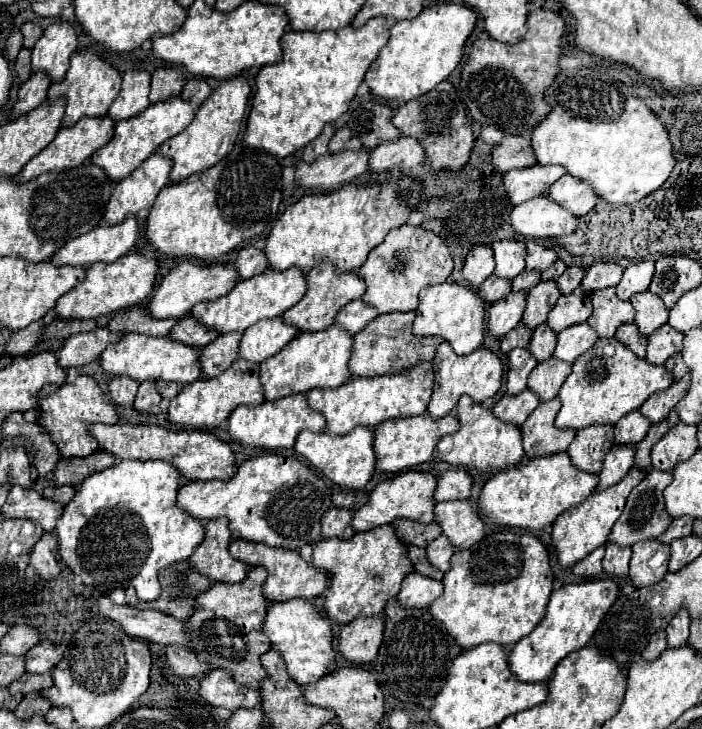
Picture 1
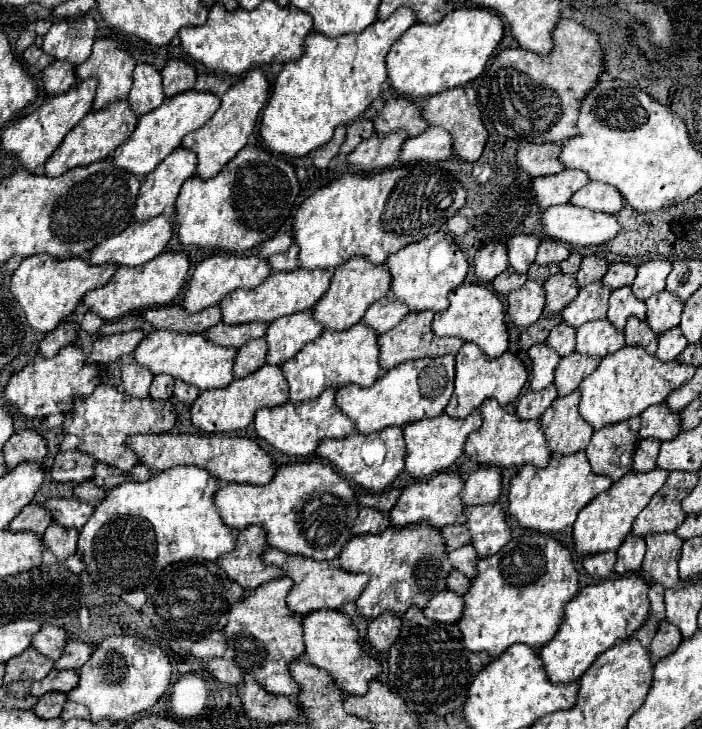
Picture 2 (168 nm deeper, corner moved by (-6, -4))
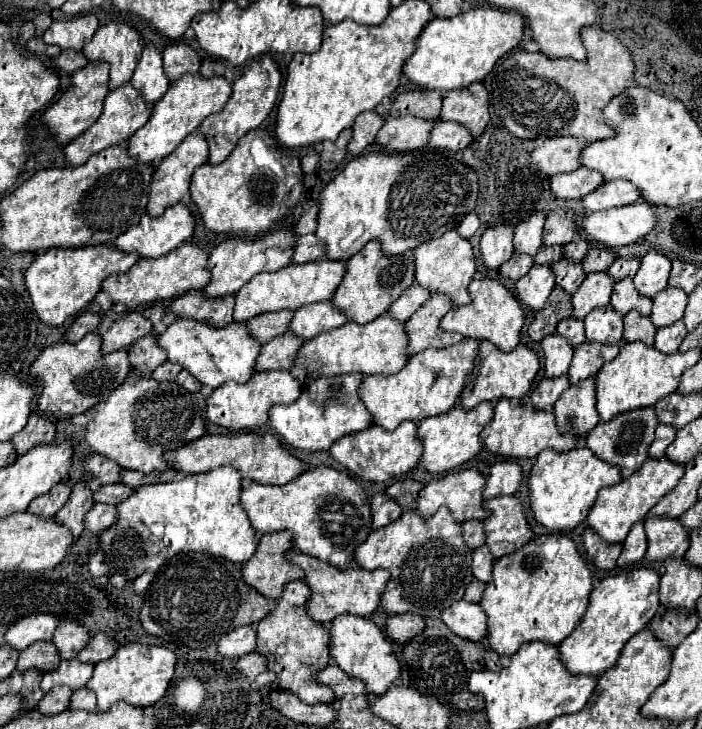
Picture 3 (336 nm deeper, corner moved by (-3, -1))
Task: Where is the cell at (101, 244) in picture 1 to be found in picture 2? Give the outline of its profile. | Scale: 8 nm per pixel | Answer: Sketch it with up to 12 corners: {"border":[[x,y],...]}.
{"border":[[168,216],[132,224],[92,250],[92,264],[138,266],[172,238]]}

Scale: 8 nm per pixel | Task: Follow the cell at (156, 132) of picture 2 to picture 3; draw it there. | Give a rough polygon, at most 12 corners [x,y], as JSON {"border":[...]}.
{"border":[[185,75],[127,141],[141,163],[167,157],[231,95],[225,77]]}

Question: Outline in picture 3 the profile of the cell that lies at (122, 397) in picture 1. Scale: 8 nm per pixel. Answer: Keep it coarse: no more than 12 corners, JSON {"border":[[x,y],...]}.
{"border":[[149,333],[127,353],[131,367],[149,375],[165,361],[165,351]]}

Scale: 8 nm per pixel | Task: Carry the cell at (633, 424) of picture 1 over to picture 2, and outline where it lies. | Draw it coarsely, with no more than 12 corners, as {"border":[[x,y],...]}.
{"border":[[656,404],[642,414],[640,438],[672,440],[680,412]]}

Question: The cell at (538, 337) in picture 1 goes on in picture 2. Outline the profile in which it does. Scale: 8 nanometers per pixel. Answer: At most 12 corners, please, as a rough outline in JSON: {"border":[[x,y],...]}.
{"border":[[566,322],[558,324],[548,346],[560,356],[576,348],[576,330]]}

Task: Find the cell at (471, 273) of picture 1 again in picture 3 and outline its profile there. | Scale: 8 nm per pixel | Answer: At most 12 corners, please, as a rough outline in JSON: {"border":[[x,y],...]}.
{"border":[[491,227],[479,251],[487,269],[499,269],[513,255],[513,227]]}

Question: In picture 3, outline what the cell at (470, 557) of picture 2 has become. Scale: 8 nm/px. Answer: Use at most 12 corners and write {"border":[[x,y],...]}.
{"border":[[485,545],[473,549],[473,577],[491,581],[493,555]]}

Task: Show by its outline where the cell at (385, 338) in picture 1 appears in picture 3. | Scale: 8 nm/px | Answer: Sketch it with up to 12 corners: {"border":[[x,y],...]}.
{"border":[[447,295],[429,303],[405,321],[407,355],[459,343],[459,333],[439,329],[453,309]]}

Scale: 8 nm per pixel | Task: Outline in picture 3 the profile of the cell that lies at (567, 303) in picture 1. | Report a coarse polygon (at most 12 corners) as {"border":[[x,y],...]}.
{"border":[[589,273],[571,297],[573,317],[609,305],[615,281]]}

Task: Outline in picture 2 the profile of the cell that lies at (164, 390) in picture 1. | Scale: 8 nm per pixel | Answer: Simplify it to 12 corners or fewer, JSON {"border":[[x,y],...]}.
{"border":[[176,380],[174,398],[192,404],[200,390]]}

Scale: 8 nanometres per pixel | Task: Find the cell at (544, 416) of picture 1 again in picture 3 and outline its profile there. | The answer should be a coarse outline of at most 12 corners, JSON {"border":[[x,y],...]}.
{"border":[[595,381],[571,385],[553,405],[563,435],[587,437],[599,423]]}

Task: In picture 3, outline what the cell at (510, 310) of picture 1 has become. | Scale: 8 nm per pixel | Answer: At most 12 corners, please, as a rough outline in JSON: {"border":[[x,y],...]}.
{"border":[[549,267],[515,283],[523,307],[541,311],[555,287]]}

